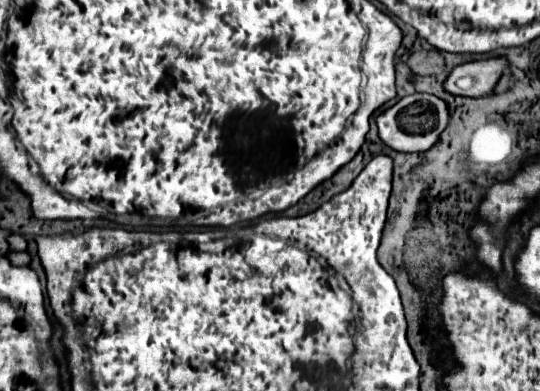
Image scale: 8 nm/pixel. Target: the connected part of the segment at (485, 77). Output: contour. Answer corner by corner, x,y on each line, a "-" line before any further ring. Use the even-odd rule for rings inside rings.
504,58
460,64
448,74
448,78
444,82
444,90
454,94
454,96
470,96
470,98
486,96
486,94
490,94
494,90
496,82
500,80
506,66
508,66
508,62
-
460,78
472,78
474,80
472,88
468,88
468,90
458,88

